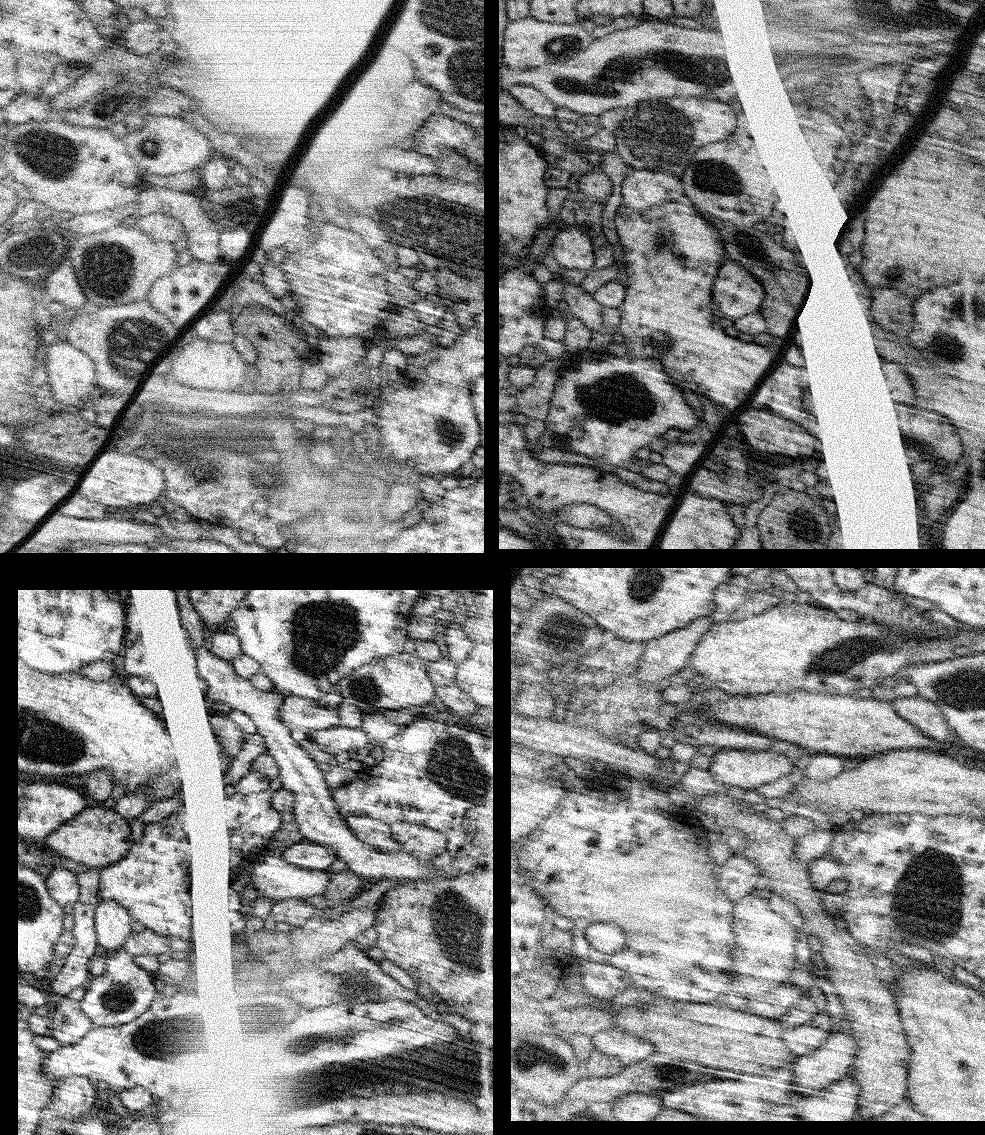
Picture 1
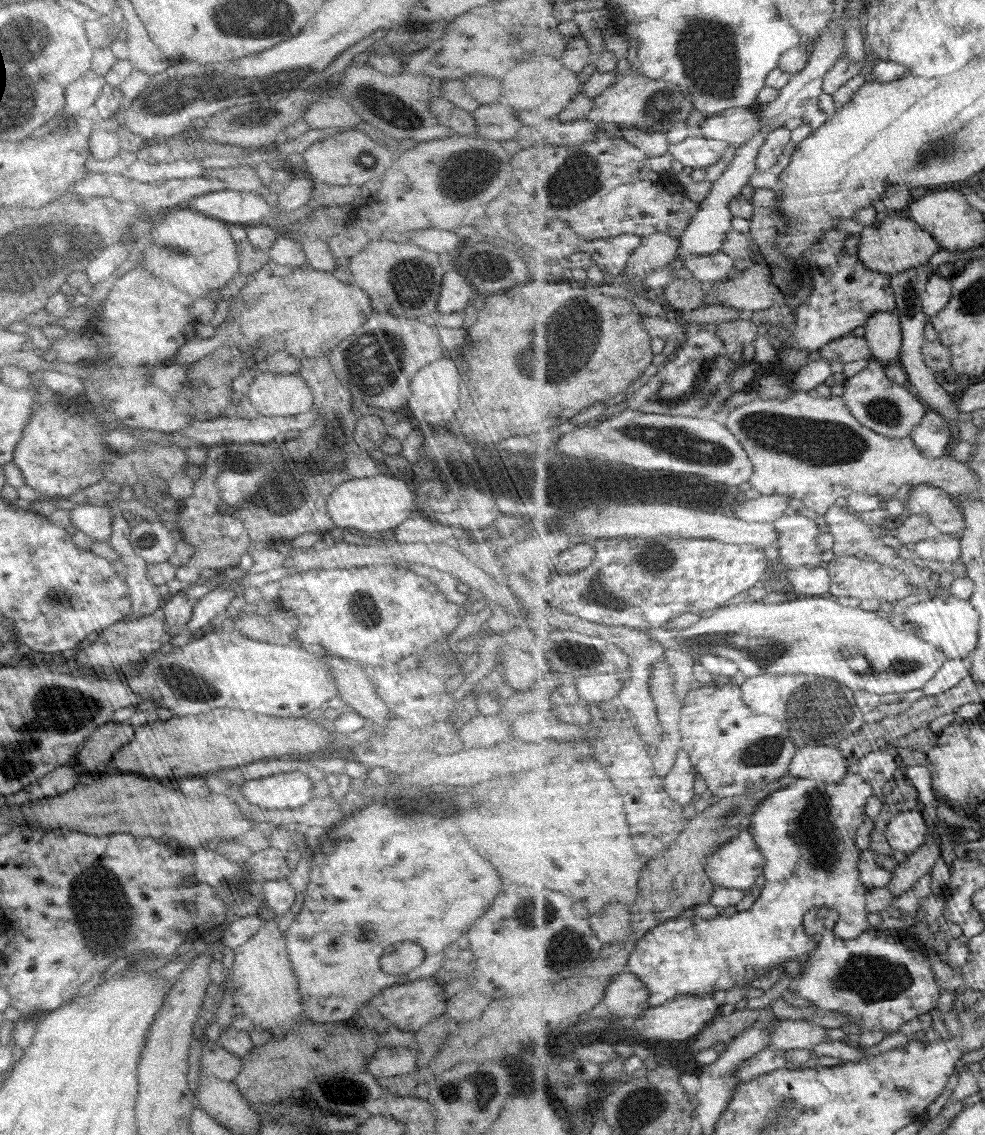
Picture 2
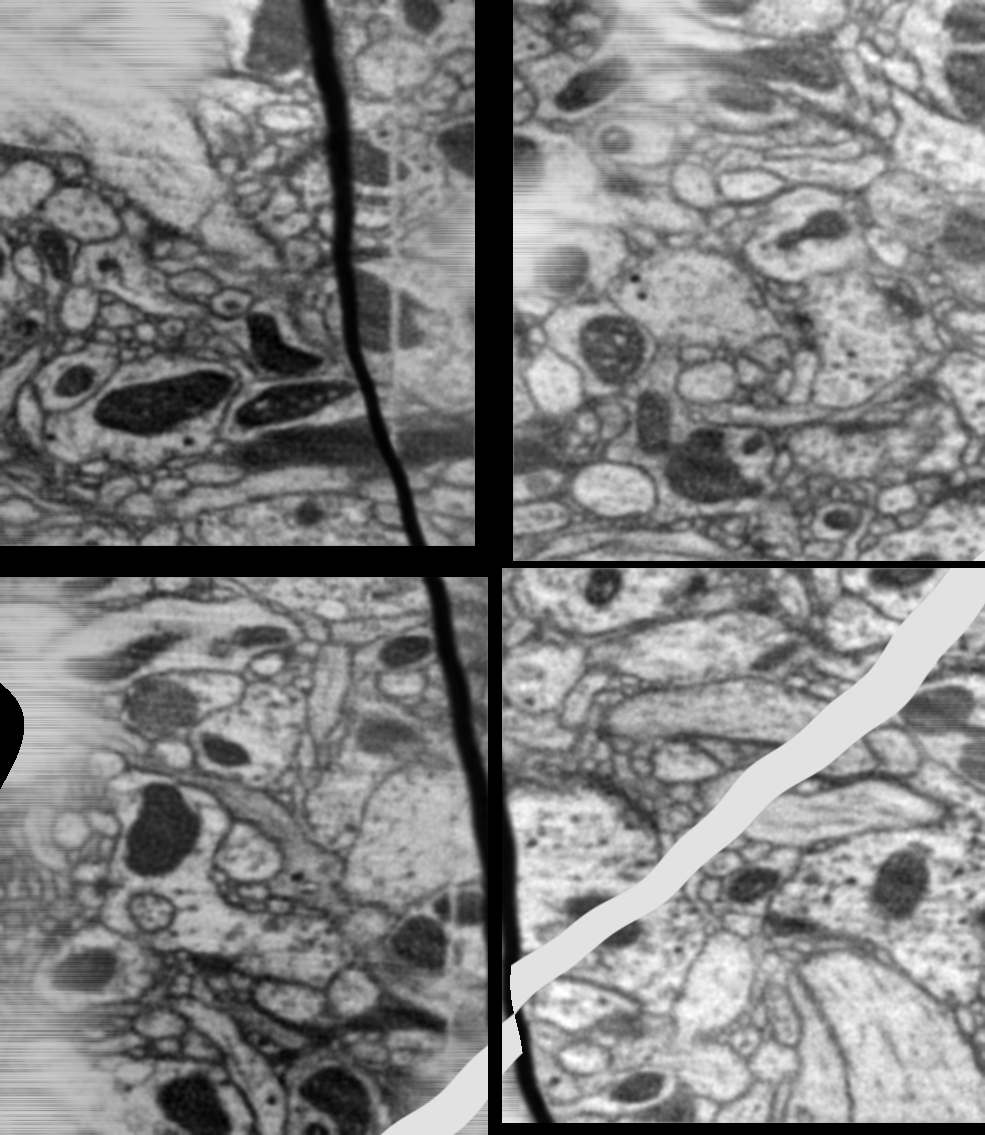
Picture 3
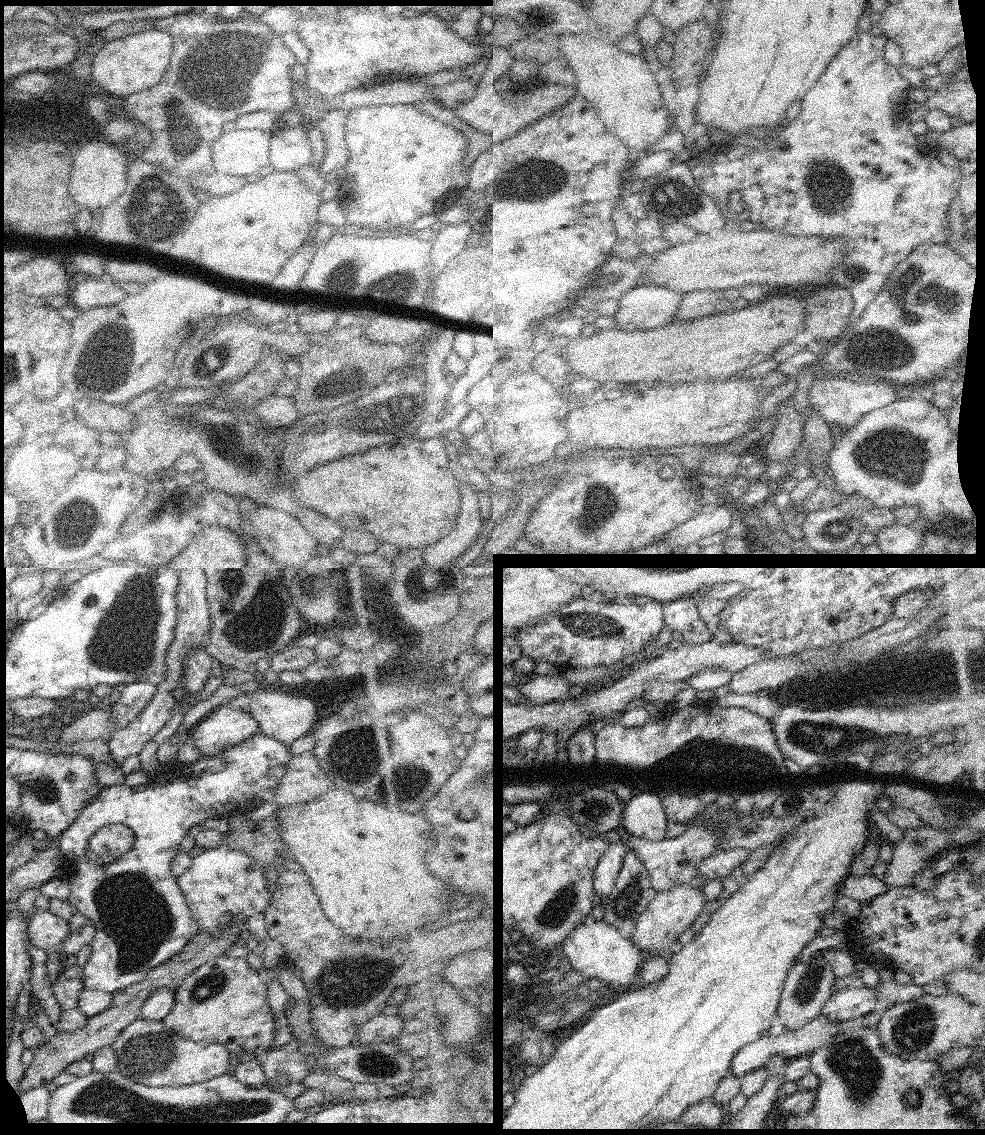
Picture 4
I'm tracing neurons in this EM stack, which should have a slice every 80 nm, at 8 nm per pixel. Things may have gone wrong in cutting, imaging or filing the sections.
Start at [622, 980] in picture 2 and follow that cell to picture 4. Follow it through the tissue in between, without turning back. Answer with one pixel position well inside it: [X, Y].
[284, 719]

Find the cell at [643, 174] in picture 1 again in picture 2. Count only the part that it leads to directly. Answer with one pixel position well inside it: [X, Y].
[813, 763]

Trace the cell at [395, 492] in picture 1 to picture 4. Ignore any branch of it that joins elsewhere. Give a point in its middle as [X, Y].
[901, 541]

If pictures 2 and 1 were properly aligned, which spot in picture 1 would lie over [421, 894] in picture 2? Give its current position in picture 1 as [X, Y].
[589, 869]

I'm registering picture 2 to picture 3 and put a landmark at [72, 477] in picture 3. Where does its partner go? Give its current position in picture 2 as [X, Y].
[889, 511]

